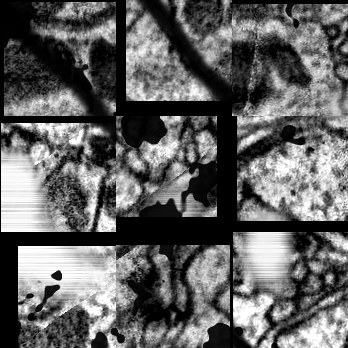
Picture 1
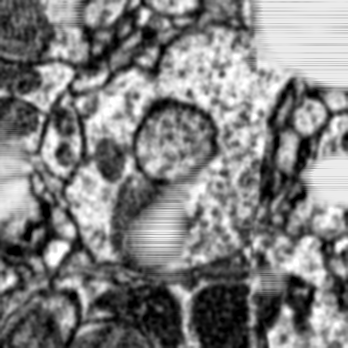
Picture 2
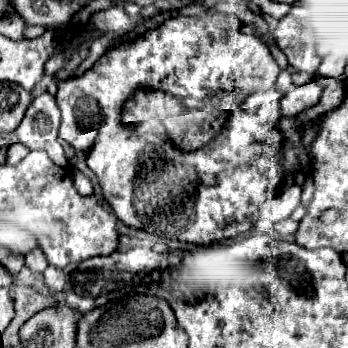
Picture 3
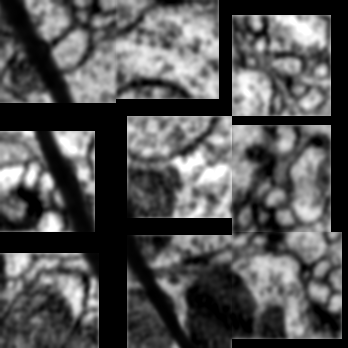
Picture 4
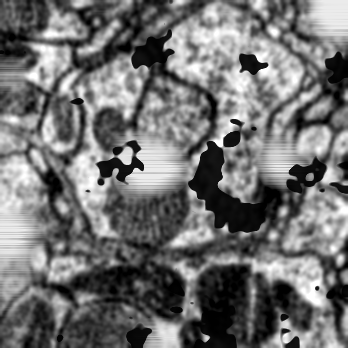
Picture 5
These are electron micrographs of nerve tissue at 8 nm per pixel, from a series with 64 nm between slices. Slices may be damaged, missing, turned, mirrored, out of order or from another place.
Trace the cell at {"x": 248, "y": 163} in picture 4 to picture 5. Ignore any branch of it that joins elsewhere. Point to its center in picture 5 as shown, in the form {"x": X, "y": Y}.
{"x": 222, "y": 51}

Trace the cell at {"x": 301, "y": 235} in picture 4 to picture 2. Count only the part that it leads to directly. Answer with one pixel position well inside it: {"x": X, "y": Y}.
{"x": 322, "y": 210}

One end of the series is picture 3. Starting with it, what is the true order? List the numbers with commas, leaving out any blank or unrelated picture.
3, 1, 5, 2, 4

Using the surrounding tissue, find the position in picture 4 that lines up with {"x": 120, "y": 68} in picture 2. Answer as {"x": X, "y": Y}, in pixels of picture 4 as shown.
{"x": 101, "y": 45}

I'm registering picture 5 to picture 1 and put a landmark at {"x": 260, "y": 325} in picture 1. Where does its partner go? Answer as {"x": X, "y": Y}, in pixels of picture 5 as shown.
{"x": 60, "y": 70}

